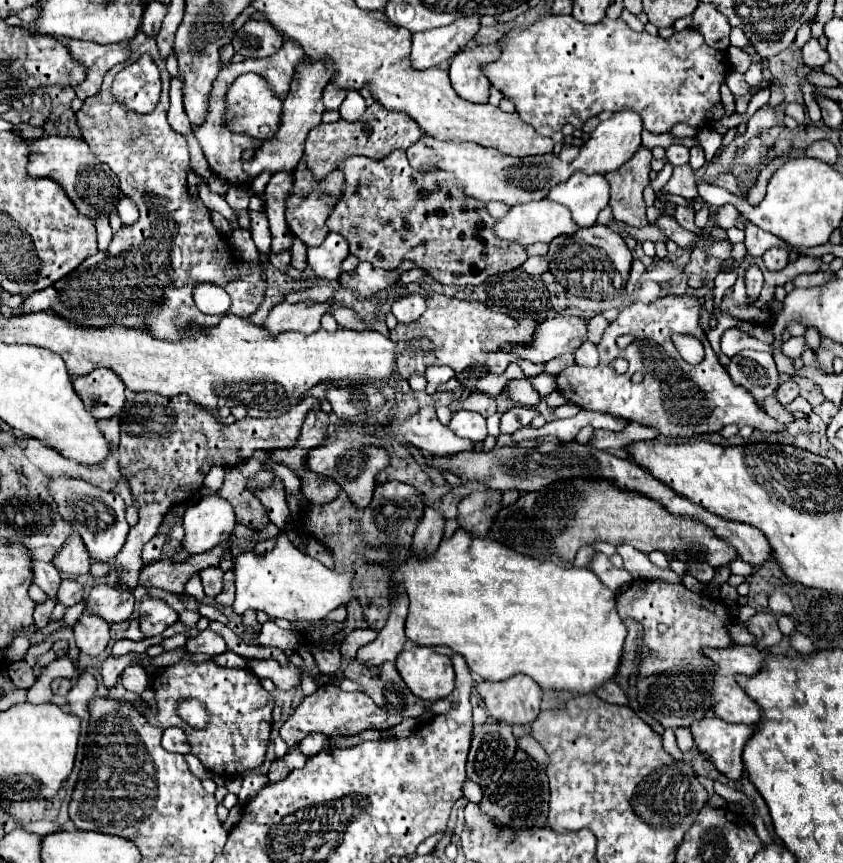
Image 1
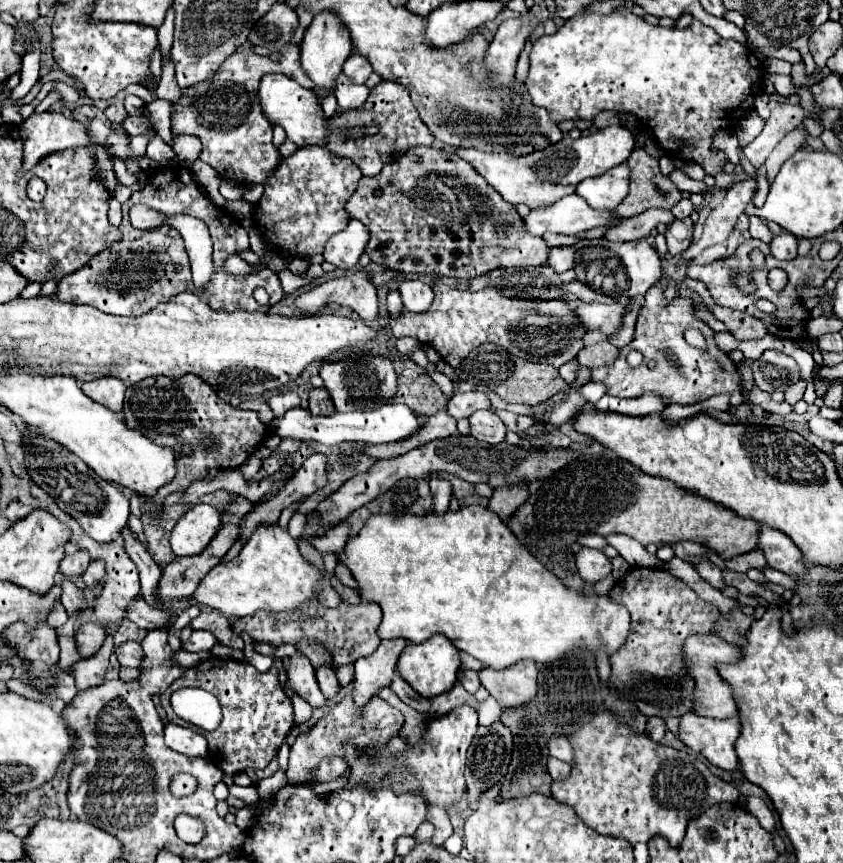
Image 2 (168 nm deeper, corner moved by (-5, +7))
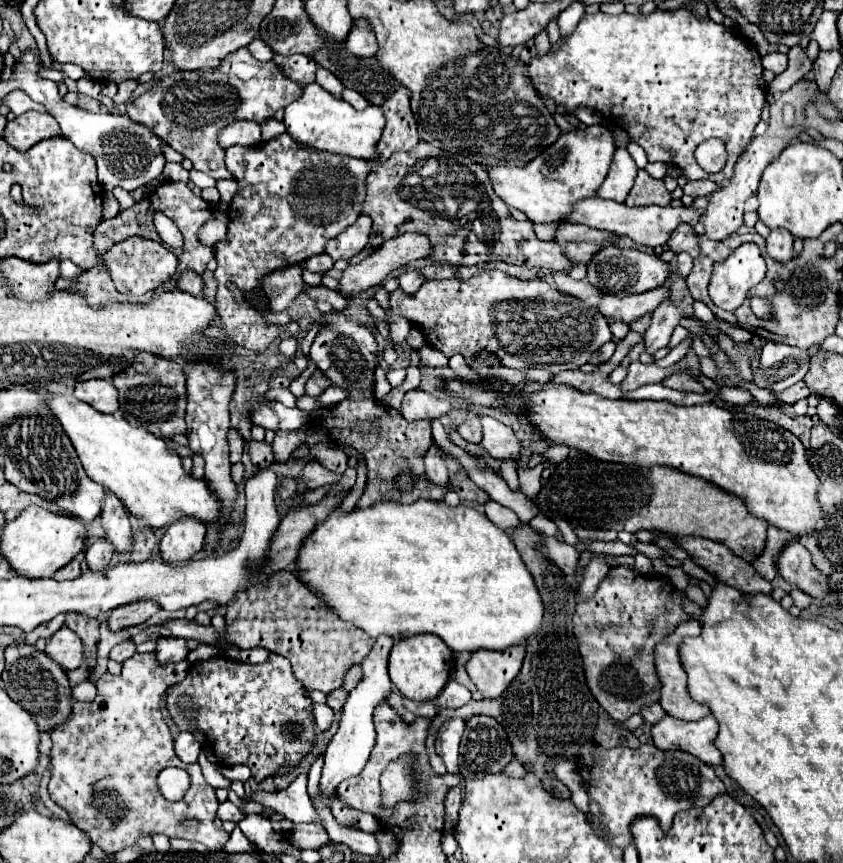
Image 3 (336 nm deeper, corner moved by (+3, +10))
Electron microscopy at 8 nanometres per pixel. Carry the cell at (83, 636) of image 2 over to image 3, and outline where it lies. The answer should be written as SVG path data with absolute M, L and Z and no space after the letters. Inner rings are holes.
M62 626L52 638L46 640L44 652L64 670L76 670L84 664L82 640L68 626Z

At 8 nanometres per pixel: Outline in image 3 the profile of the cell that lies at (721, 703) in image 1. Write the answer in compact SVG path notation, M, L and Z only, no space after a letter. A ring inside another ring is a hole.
M686 620L684 624L680 624L676 628L676 632L672 632L672 636L666 636L662 642L656 644L654 648L654 664L656 664L656 672L658 672L658 678L660 678L660 684L662 684L662 690L660 690L660 706L664 708L666 714L678 718L678 720L700 720L704 716L710 714L708 706L706 704L696 704L690 696L688 696L688 690L686 690L686 672L680 664L680 658L678 658L678 646L682 642L684 636L698 636L700 634L700 622L698 620Z

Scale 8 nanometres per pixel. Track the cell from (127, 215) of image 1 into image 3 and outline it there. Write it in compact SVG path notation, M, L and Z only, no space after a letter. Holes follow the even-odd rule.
M240 48L234 54L228 54L216 70L178 70L160 76L146 94L126 104L126 114L154 130L166 144L188 158L196 170L220 180L232 178L224 166L224 150L218 148L216 142L220 128L224 128L228 120L264 122L272 118L284 104L290 104L300 96L302 88L292 82L274 62L260 62L248 52L248 48ZM220 86L230 86L226 96L216 92Z

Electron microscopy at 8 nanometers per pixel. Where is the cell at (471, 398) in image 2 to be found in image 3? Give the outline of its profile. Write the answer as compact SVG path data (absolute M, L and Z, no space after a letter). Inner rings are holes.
M410 390L402 398L400 414L408 422L416 420L434 420L442 414L448 414L452 410L452 402L448 398L436 398L422 390Z

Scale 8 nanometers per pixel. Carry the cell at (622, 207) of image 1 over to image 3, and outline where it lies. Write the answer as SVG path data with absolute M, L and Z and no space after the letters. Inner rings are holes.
M638 170L634 188L630 190L630 194L626 198L626 204L628 206L648 206L648 204L668 206L670 200L672 200L670 192L666 192L662 180L654 180L644 170Z

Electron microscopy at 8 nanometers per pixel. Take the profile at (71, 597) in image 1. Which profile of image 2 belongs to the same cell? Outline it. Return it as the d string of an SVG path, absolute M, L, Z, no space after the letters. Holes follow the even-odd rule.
M92 561L92 563L88 565L88 569L84 571L82 579L84 579L86 587L92 587L94 583L100 583L100 581L104 579L104 575L106 575L106 571L104 571L104 563L102 563L102 561Z

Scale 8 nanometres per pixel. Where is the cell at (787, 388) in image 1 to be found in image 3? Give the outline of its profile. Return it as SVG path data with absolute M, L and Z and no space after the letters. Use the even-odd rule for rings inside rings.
M796 382L794 386L790 386L790 388L786 388L784 392L780 392L778 396L780 396L780 400L782 400L784 404L796 404L798 400L808 398L810 392L808 392L808 386L806 386L804 382Z

